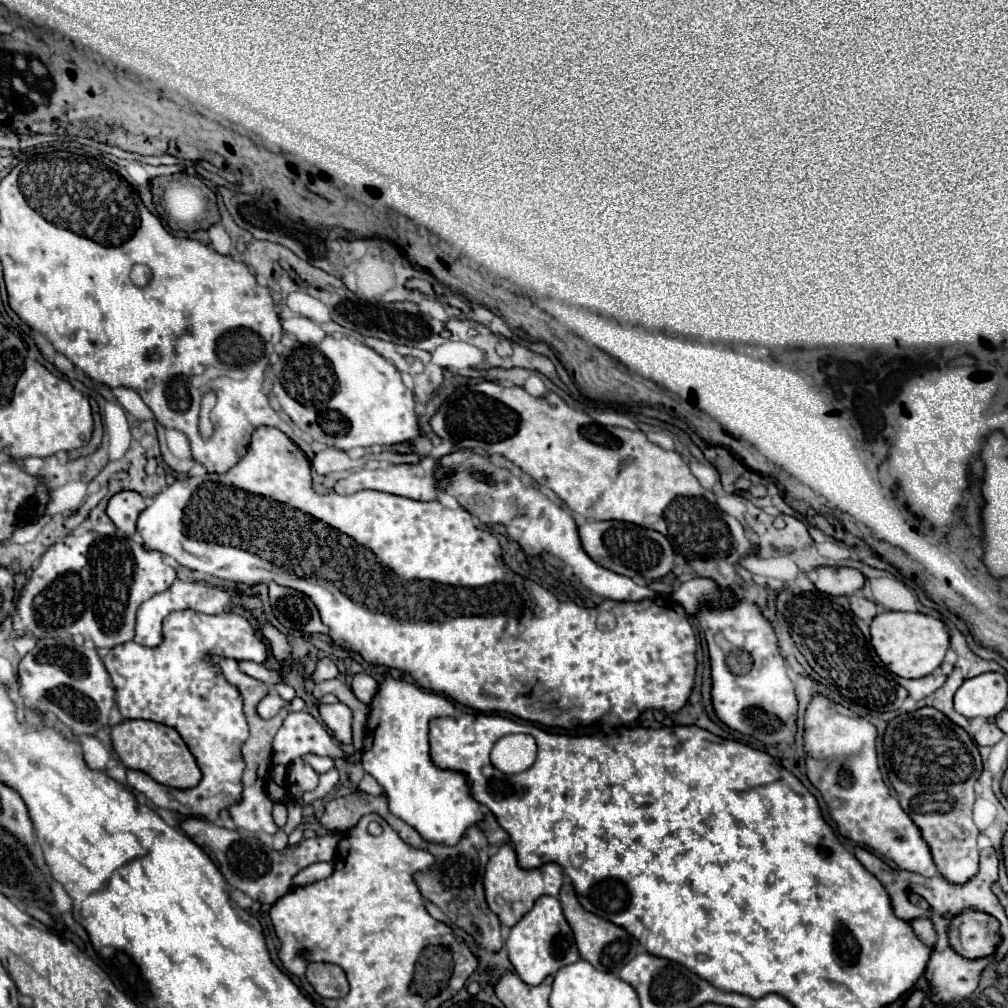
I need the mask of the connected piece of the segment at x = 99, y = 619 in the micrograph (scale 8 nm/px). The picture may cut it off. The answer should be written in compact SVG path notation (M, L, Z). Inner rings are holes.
M86 532L80 536L68 534L62 542L50 546L36 568L26 576L26 584L20 590L16 608L12 612L12 634L16 638L26 632L42 638L52 630L58 636L80 634L84 640L90 640L96 648L114 648L134 640L136 632L136 610L142 602L152 598L158 592L164 592L176 580L176 570L164 564L160 552L150 552L136 542L130 542L122 536L100 536L96 532Z

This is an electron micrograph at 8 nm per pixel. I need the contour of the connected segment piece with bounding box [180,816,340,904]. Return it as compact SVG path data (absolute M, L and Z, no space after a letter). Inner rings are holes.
M186 818L180 822L180 828L184 834L194 840L200 848L204 848L218 864L220 872L232 884L234 888L248 894L252 900L258 900L262 904L274 904L280 896L284 896L292 888L292 878L306 866L314 862L332 862L334 852L338 848L338 834L326 834L316 838L306 838L296 846L288 846L284 850L268 848L266 844L258 842L258 836L244 830L228 830L222 826L216 826L208 820L200 818Z

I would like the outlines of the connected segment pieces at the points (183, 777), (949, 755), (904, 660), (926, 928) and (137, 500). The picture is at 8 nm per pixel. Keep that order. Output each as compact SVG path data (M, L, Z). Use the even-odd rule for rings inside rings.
M126 720L112 728L112 742L120 762L126 768L146 772L148 776L152 776L156 782L164 786L188 790L188 788L196 788L202 780L202 772L192 752L188 750L188 746L184 744L184 740L174 728L148 720Z
M924 706L888 722L884 732L884 764L900 806L920 828L932 860L950 884L968 884L978 872L978 828L972 822L974 782L982 774L982 760L974 740L940 710Z
M882 612L872 620L870 636L878 658L900 678L922 678L934 672L950 644L942 620L920 612Z
M916 918L916 920L912 920L910 924L912 924L916 936L918 936L926 946L932 948L932 946L936 944L936 928L934 928L932 920L928 920L928 918Z
M120 490L116 492L106 506L108 518L116 524L116 528L124 530L126 534L136 532L138 514L146 508L144 498L134 490Z

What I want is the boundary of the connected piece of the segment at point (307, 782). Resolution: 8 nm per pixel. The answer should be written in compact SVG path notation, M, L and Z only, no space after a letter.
M302 758L294 760L288 766L288 778L286 778L286 788L294 798L300 798L302 792L314 790L318 786L318 774L314 772L312 766L308 766Z

